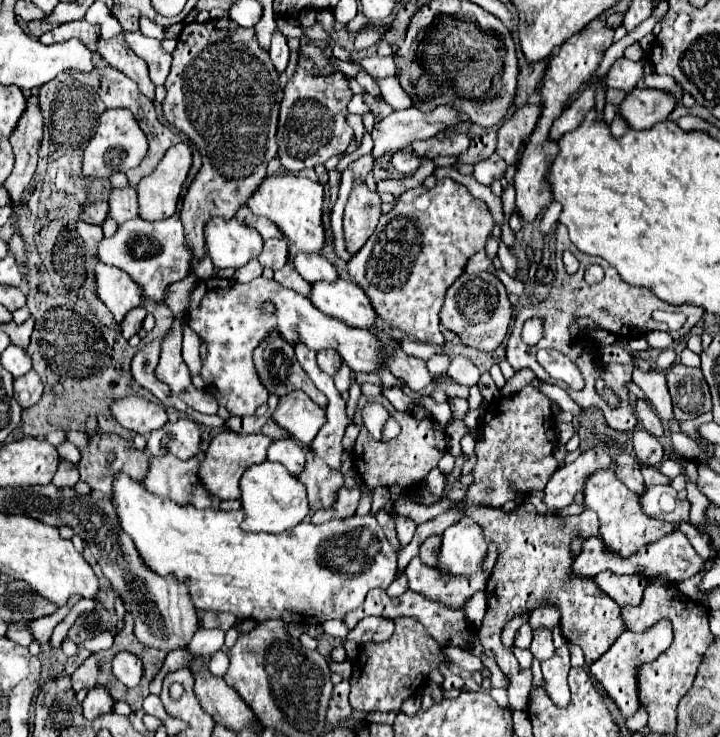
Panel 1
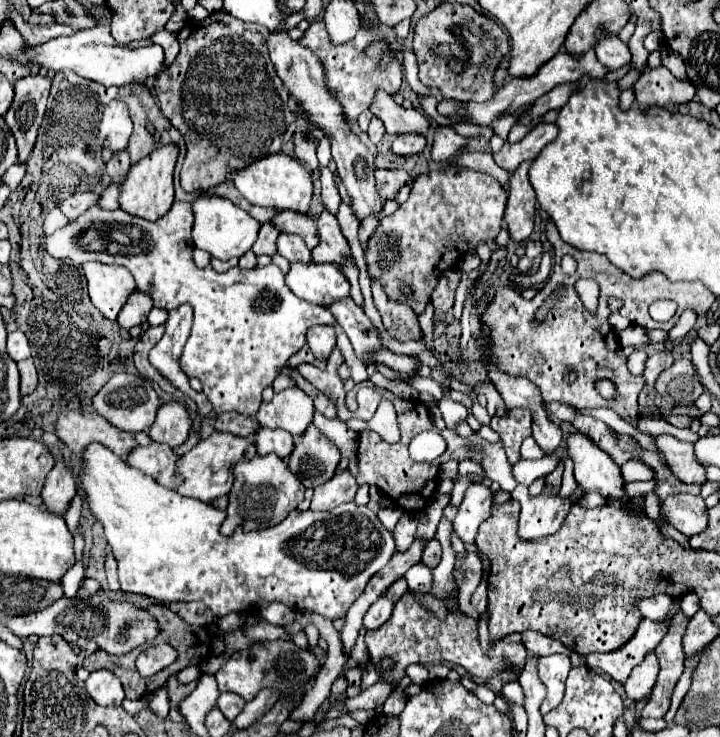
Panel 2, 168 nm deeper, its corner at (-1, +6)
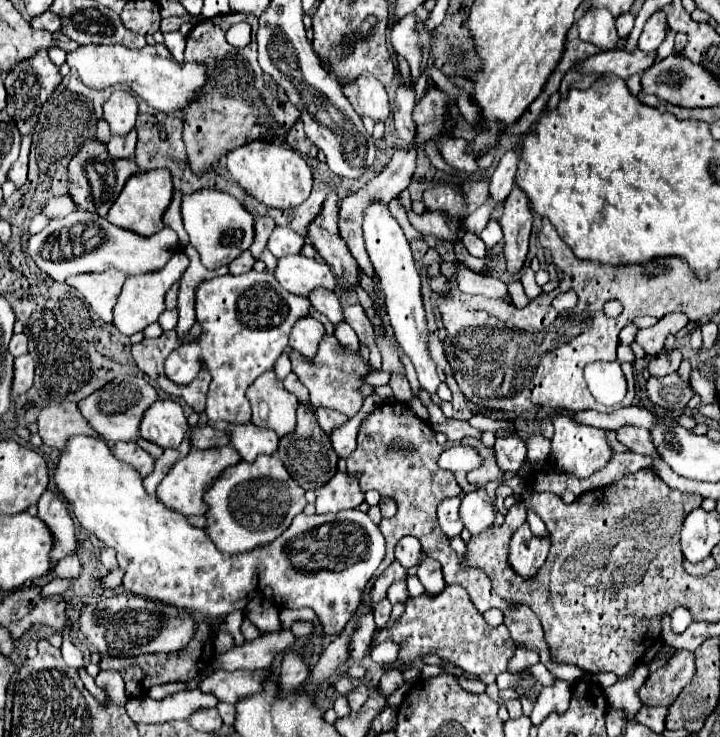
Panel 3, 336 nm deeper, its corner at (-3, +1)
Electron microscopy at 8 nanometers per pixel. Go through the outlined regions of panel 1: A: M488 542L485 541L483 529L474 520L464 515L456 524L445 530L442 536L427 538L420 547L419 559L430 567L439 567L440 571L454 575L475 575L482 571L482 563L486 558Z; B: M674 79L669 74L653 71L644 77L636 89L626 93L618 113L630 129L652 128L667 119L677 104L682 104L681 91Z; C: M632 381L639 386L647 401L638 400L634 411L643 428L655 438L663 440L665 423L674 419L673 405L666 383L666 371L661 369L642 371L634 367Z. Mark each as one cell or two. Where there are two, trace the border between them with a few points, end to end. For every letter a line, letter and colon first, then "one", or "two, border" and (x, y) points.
A: two, border (442, 536), (438, 554), (438, 566)
B: two, border (641, 84), (669, 91), (678, 103)
C: two, border (647, 400), (655, 412), (664, 423)

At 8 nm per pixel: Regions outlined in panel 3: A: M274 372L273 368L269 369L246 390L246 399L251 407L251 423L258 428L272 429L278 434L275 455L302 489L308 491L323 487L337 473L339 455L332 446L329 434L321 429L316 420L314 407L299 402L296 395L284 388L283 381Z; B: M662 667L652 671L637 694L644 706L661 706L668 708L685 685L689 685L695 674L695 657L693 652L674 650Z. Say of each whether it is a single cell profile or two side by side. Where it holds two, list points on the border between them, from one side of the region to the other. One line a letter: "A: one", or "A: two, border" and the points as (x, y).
A: two, border (299, 402), (293, 430), (284, 436), (278, 437)
B: one

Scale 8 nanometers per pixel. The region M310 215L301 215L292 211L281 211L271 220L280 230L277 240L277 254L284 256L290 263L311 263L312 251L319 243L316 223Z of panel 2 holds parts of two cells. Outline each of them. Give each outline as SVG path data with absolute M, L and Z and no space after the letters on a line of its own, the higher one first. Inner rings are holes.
M281 211L272 218L271 223L278 227L280 233L298 235L307 248L314 249L319 243L319 234L316 223L310 217L297 212Z
M280 233L277 240L277 254L284 256L290 263L313 261L311 249L307 248L304 240L295 234Z

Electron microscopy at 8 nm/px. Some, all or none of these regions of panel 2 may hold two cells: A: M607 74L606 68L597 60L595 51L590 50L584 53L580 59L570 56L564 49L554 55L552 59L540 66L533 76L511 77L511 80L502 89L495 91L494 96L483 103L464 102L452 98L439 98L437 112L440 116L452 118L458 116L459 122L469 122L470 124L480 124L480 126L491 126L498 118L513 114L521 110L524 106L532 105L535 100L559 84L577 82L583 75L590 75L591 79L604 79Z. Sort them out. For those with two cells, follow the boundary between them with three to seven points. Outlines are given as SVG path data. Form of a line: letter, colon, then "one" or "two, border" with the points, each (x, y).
A: one

